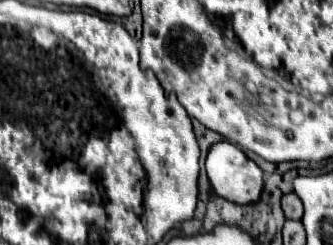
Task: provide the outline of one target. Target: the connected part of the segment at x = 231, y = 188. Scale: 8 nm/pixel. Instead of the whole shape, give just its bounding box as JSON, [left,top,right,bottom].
[205,141,265,203]

